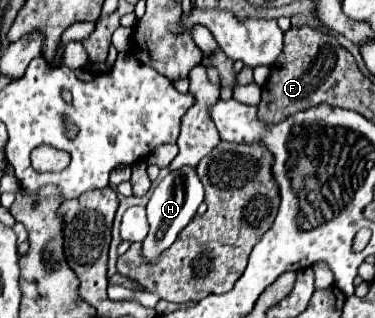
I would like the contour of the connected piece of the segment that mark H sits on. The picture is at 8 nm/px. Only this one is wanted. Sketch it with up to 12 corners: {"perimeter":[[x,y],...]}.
{"perimeter":[[196,169],[164,177],[148,201],[142,257],[156,263],[204,199]]}

